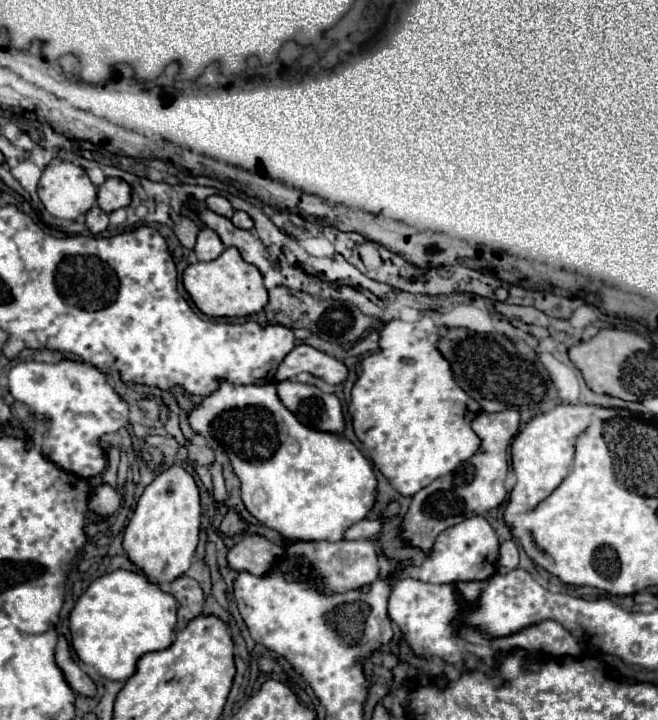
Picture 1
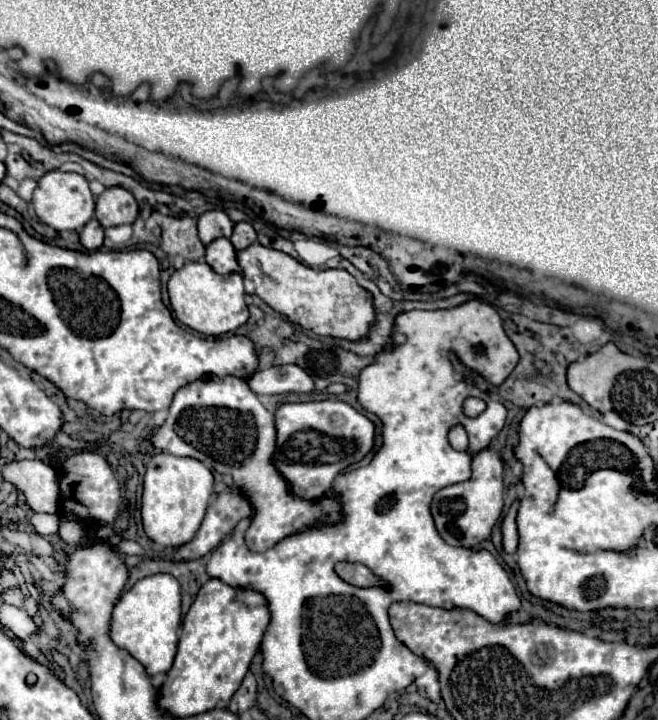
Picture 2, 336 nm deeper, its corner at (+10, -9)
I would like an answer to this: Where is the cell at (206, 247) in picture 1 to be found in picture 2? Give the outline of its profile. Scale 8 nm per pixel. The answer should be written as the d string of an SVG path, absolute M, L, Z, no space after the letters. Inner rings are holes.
M214 239L212 243L206 245L206 255L204 255L204 261L220 275L226 275L226 273L234 273L234 271L240 271L238 267L238 261L236 261L236 249L234 245L230 243L230 239Z

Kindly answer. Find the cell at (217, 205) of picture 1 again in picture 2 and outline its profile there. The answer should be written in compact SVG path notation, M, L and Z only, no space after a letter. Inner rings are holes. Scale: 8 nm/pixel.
M206 211L198 217L198 235L204 245L218 237L230 237L234 223L222 211Z

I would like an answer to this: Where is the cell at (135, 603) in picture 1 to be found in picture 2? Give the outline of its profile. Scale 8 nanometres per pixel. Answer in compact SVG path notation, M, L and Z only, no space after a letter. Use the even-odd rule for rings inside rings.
M150 575L144 577L140 581L136 581L132 585L132 589L128 589L126 593L122 593L122 597L118 599L118 603L114 605L112 611L112 619L110 619L110 639L116 647L128 651L132 657L136 657L146 673L158 675L158 673L166 673L172 667L174 655L176 655L176 643L178 643L178 633L176 629L180 627L180 585L172 575Z

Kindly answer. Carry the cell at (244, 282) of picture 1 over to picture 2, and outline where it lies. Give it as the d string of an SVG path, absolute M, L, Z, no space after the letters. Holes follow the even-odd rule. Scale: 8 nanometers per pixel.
M194 261L174 271L168 281L168 293L176 317L190 329L200 331L204 335L234 333L240 325L248 321L248 307L244 301L246 291L240 273L230 273L228 277L222 277L214 273L204 261Z

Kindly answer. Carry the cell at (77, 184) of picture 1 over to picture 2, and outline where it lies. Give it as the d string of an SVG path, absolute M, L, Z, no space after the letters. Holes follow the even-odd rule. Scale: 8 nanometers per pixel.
M50 171L38 179L38 187L32 197L34 211L38 219L56 231L76 231L82 229L94 215L94 195L88 189L88 181L78 173Z

